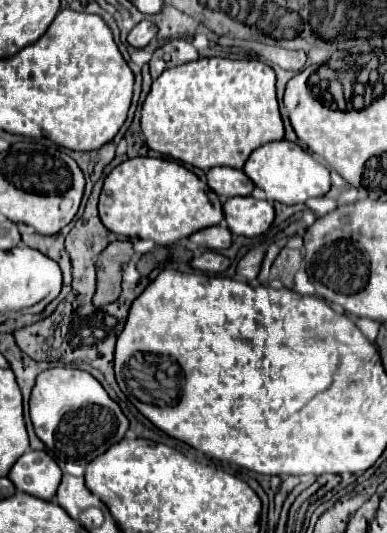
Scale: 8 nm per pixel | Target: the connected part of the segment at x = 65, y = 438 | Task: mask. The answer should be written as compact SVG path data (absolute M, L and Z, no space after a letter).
M50 368L36 378L30 396L30 418L36 436L62 464L86 466L124 438L128 420L120 406L106 394L102 384L78 368Z

